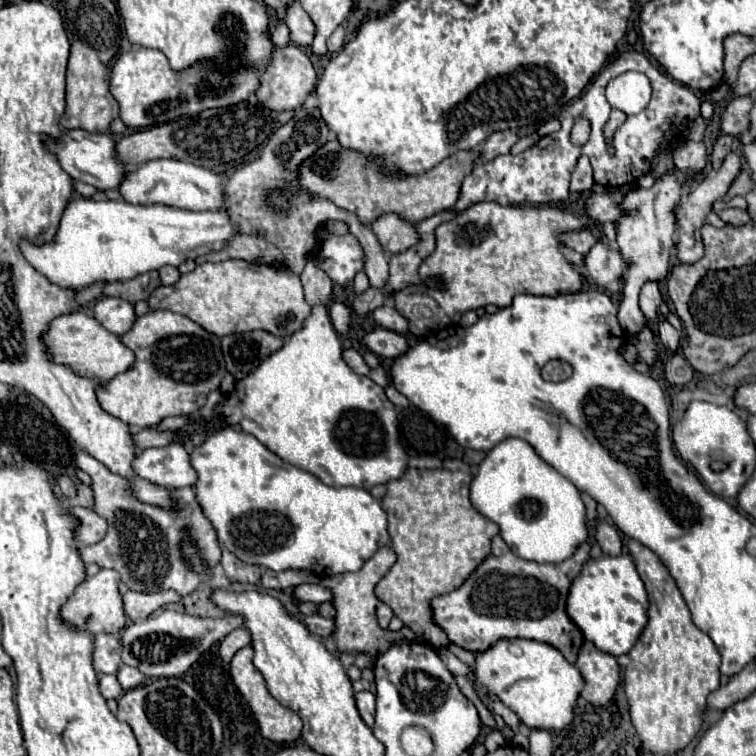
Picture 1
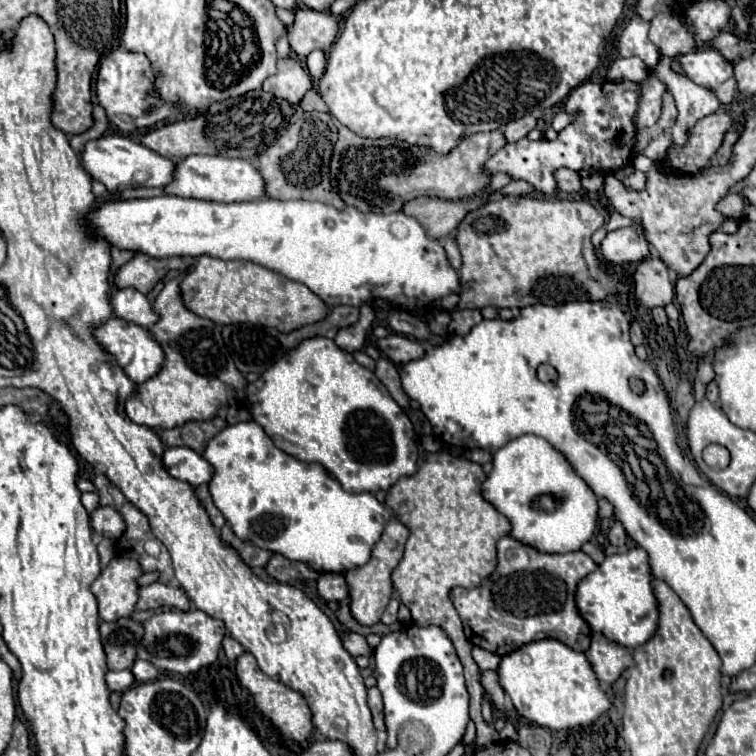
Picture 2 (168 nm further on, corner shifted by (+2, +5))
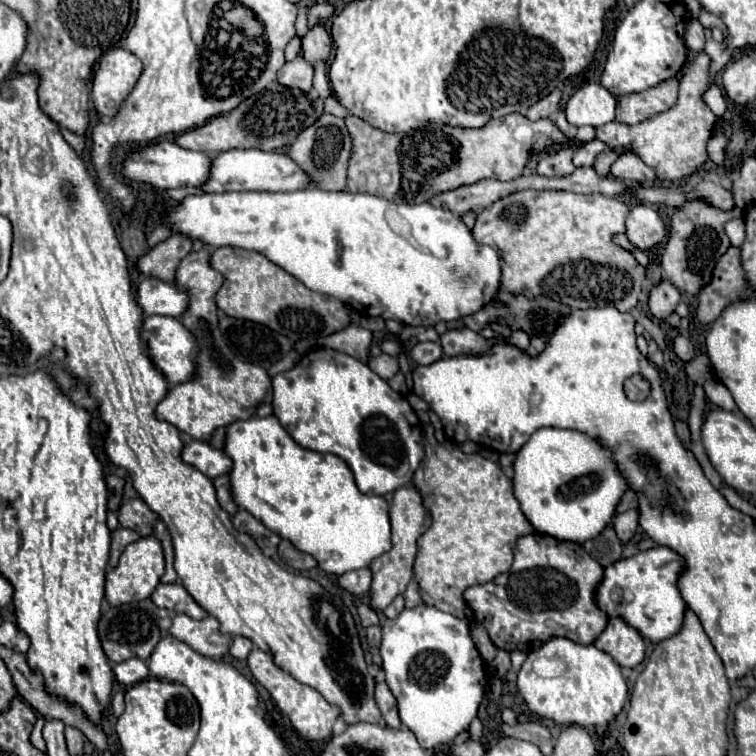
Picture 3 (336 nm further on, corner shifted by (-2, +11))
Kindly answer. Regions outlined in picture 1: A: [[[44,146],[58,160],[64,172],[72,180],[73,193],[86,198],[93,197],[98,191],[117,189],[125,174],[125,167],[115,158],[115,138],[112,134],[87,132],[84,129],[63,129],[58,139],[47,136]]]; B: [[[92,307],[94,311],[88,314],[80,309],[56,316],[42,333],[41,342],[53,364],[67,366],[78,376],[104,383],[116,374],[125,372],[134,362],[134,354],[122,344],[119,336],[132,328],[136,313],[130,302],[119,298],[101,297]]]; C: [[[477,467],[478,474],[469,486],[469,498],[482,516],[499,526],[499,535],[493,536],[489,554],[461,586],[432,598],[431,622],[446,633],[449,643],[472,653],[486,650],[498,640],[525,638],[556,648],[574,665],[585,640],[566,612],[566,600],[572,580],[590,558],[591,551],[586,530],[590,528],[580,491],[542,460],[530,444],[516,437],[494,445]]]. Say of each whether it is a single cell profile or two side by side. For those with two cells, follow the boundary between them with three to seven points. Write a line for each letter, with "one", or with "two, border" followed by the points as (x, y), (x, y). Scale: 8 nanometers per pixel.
A: two, border (73, 179), (80, 179), (90, 183), (98, 190)
B: two, border (91, 313), (98, 322), (118, 336)
C: two, border (499, 535), (519, 557), (539, 562), (562, 561), (581, 542), (587, 541)

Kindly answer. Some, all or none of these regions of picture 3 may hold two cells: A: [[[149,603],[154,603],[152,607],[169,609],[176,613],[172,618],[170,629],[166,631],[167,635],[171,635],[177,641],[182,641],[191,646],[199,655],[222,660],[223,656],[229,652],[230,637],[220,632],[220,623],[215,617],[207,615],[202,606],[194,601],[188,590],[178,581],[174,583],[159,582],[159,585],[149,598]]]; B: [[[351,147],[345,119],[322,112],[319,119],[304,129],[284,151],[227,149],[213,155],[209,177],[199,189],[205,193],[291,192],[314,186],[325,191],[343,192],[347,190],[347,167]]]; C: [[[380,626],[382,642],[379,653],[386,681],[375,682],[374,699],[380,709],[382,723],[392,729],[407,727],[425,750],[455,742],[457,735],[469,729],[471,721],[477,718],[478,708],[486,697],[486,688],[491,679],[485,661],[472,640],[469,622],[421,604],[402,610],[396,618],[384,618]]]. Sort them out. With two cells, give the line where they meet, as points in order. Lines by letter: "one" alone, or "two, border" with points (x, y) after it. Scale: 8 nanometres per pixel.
A: two, border (176, 614), (181, 612), (195, 619), (207, 615)
B: two, border (284, 151), (310, 178), (311, 185)
C: two, border (385, 682), (395, 699), (399, 721), (403, 726)

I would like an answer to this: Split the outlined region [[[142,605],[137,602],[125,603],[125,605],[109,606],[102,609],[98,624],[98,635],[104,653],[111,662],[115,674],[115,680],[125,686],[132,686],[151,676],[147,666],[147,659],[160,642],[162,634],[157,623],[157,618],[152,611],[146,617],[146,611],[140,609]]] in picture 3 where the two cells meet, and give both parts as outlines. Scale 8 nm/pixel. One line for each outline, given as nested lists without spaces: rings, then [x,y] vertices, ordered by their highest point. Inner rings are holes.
[[[137,602],[125,603],[125,605],[109,606],[102,609],[101,617],[98,624],[98,635],[104,653],[111,664],[120,663],[136,657],[147,662],[150,654],[160,642],[162,634],[157,623],[157,618],[153,616],[152,611],[146,617],[146,611],[140,609],[142,605]]]
[[[127,659],[120,663],[113,664],[115,680],[125,686],[132,686],[151,676],[147,662],[143,659]]]

